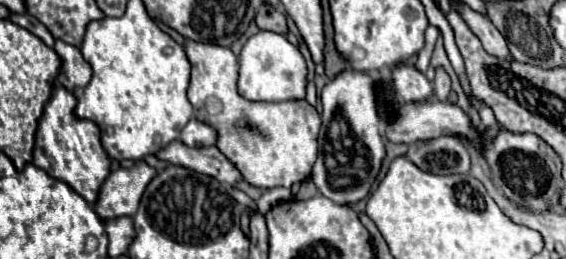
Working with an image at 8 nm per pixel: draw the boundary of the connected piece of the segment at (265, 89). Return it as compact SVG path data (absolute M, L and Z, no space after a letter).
M260 30L246 40L238 56L240 62L240 80L238 92L248 100L266 100L266 102L284 102L290 98L306 96L306 60L302 52L288 42L284 34Z

